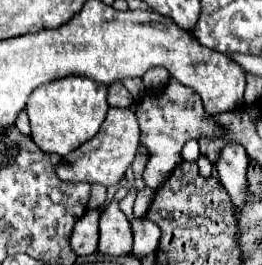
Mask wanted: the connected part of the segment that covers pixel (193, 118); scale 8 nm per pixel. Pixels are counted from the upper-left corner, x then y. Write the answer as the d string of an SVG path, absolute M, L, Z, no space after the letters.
M170 78L164 90L160 92L146 92L142 100L136 104L136 116L140 122L142 130L142 146L148 150L148 164L144 168L144 184L152 190L156 190L168 176L170 172L182 162L180 150L190 138L200 138L204 136L218 136L222 130L214 124L214 118L206 114L200 96L188 88Z

